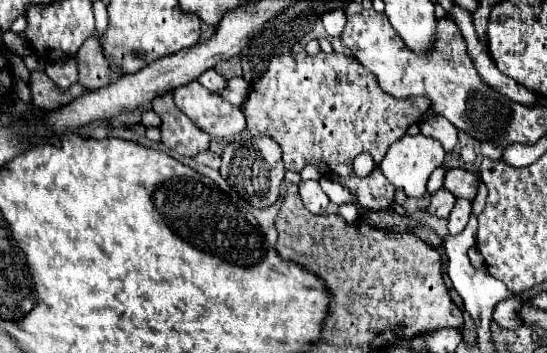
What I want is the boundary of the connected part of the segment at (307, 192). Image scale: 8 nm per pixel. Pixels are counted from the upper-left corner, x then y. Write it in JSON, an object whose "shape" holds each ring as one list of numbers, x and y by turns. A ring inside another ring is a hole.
{"shape":[[301,181,299,193,303,199,303,205,313,213,313,215,323,215,325,207,329,205,329,197,323,193,317,181]]}

